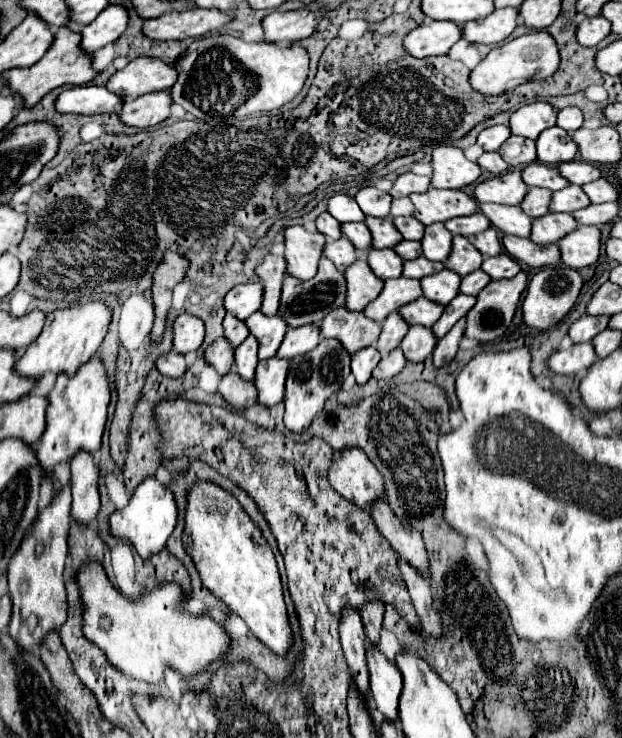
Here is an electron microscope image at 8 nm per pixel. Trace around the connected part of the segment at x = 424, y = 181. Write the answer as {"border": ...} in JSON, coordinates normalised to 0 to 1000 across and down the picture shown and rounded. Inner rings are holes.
{"border":[[[643,236],[627,257],[630,268],[646,268],[659,266],[662,260],[685,260],[691,255],[691,241],[688,238],[669,238],[669,236]]]}

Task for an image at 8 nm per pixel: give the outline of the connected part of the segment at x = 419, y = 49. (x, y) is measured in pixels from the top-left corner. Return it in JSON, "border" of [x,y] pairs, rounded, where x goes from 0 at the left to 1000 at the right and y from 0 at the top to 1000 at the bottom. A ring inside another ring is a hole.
{"border":[[[682,27],[678,35],[666,38],[650,51],[650,68],[666,79],[688,79],[717,73],[727,60],[740,54],[740,35],[727,30]]]}

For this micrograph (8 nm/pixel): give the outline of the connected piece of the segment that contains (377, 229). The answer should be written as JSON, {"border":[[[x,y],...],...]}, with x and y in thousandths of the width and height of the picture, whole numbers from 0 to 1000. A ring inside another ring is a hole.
{"border":[[[588,295],[588,304],[598,312],[598,336],[633,336],[646,325],[643,314],[630,309],[630,295]]]}

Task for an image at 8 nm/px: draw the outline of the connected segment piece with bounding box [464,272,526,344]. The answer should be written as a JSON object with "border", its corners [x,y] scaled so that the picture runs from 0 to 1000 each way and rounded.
{"border":[[[846,371],[823,379],[791,379],[765,404],[765,415],[749,428],[746,455],[772,466],[804,458],[823,436],[836,398],[846,390]]]}

